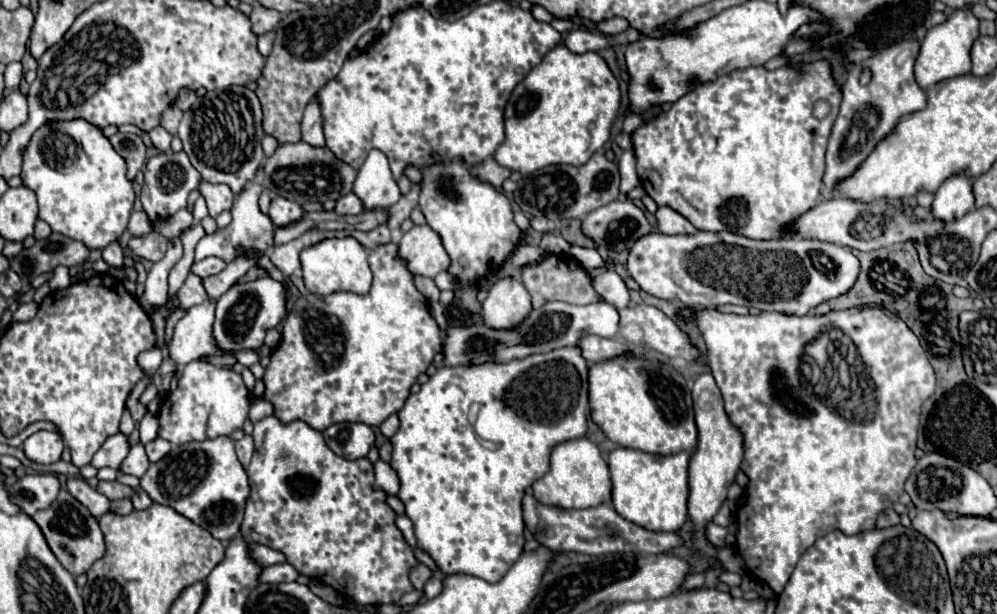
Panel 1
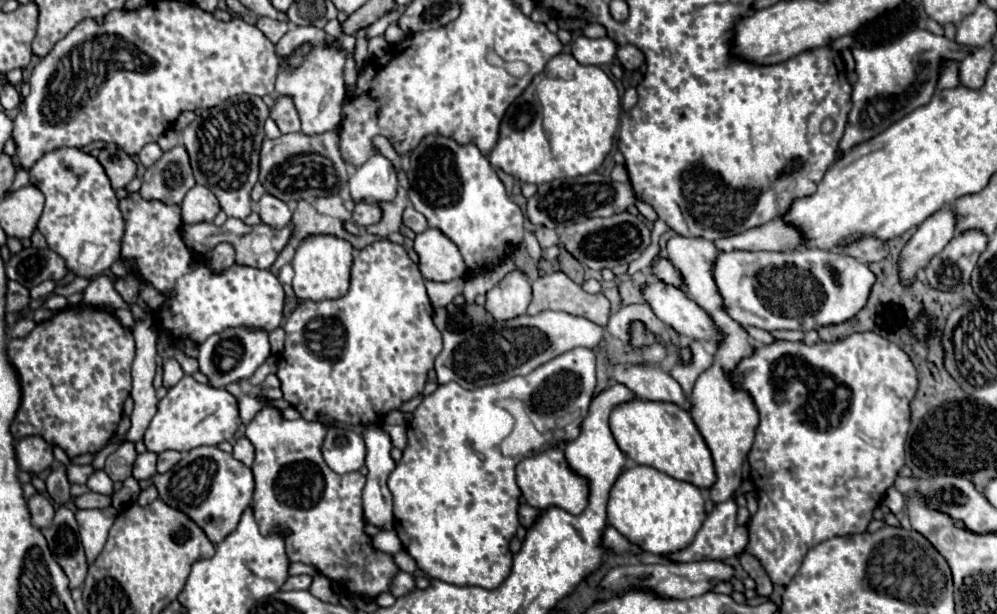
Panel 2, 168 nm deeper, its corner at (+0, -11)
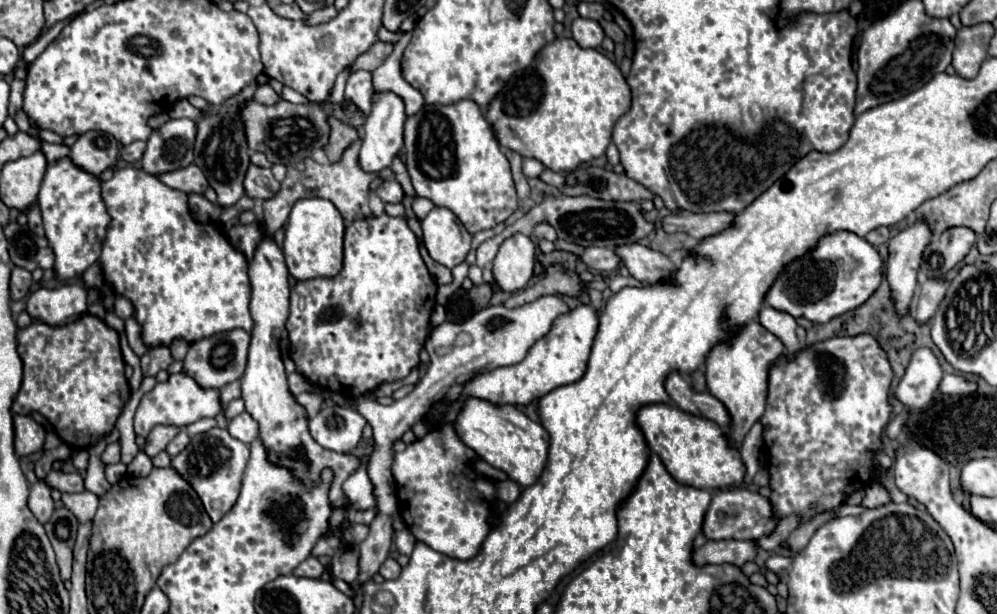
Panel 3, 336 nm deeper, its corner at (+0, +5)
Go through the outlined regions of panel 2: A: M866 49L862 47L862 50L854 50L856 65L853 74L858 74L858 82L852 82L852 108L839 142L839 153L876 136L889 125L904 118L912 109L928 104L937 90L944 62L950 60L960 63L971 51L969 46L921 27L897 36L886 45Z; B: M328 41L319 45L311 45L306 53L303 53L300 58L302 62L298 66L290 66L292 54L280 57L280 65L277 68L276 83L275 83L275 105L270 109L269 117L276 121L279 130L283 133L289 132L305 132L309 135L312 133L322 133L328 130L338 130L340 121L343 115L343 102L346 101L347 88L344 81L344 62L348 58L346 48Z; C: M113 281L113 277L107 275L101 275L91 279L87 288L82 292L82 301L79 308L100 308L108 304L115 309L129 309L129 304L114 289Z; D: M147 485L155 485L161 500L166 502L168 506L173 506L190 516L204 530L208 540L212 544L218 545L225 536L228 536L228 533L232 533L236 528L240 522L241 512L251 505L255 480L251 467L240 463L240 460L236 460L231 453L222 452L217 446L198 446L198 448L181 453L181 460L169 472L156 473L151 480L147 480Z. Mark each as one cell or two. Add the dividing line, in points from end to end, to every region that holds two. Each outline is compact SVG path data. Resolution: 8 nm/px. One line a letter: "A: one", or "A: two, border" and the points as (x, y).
A: one
B: two, border (276, 96), (279, 94), (286, 95), (291, 100), (299, 118), (301, 130)
C: one
D: one

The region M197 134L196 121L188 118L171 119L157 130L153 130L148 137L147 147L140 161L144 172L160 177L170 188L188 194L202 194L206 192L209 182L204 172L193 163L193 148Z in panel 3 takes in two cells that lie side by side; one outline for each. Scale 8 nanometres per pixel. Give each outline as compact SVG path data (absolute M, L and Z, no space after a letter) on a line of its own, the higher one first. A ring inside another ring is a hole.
M168 120L148 137L140 167L156 177L187 168L193 163L196 134L195 120Z
M192 163L187 168L180 168L174 172L168 172L159 176L160 180L170 188L180 190L188 194L202 194L206 192L209 182L204 172Z

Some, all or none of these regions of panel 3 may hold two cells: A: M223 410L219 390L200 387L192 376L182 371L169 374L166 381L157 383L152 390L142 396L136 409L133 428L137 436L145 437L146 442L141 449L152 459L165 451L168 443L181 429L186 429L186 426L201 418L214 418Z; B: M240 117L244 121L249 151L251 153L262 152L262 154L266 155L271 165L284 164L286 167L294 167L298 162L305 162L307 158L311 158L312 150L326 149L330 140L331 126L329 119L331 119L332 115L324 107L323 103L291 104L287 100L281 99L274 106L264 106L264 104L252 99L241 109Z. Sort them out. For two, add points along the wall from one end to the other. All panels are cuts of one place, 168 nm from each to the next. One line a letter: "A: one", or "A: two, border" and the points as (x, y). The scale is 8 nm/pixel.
A: two, border (181, 428), (173, 425), (159, 424), (146, 437)
B: one

